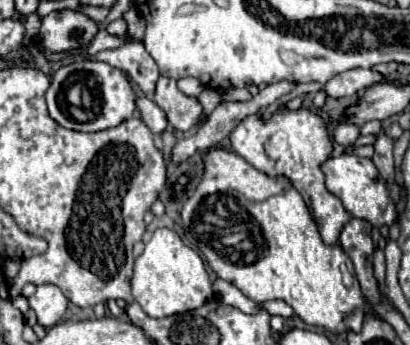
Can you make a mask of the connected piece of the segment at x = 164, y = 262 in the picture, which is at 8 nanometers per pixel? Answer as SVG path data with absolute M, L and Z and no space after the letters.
M157 229L153 239L145 245L145 251L137 257L131 291L135 301L149 317L183 315L187 311L199 309L213 297L211 281L201 257L171 229Z

